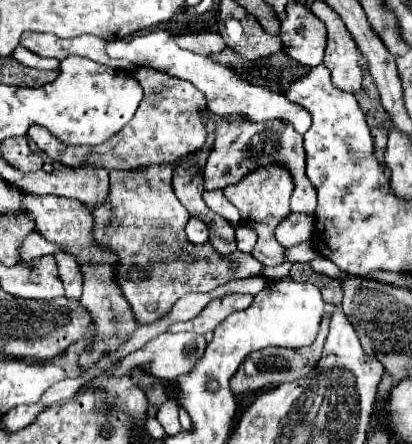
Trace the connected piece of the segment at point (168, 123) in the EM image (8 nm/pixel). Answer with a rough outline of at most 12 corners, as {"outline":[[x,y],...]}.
{"outline":[[138,68],[144,98],[100,146],[28,136],[54,162],[128,170],[176,162],[206,142],[204,94]]}

